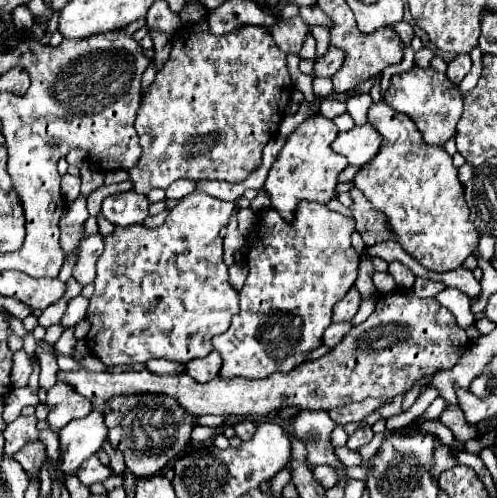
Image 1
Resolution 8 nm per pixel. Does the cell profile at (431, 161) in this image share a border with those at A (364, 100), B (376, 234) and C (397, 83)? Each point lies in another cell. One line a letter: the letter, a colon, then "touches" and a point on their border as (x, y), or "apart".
A: touches (367, 111)
B: touches (376, 210)
C: touches (413, 122)

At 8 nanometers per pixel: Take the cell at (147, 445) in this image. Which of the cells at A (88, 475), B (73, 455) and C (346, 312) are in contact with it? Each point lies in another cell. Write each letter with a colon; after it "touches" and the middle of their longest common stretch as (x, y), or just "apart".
A: apart
B: touches (105, 422)
C: apart

